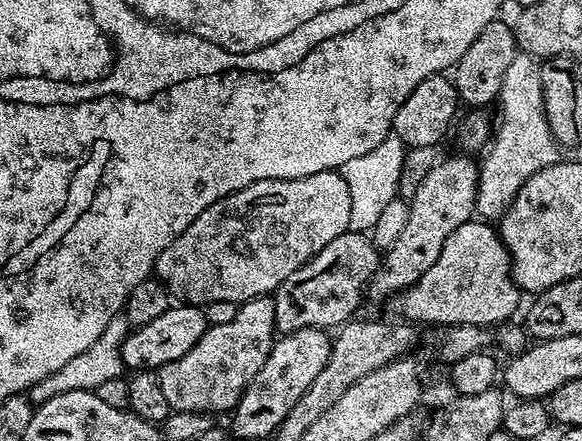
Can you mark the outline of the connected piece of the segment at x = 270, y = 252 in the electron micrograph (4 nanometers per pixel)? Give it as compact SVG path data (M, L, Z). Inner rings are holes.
M325 171L299 179L256 181L252 185L248 185L228 197L218 199L212 205L208 205L208 209L204 209L204 213L200 213L200 217L196 217L196 221L192 221L192 225L188 225L188 229L184 233L180 233L180 237L176 237L172 241L172 245L168 245L168 249L160 255L156 264L156 278L159 283L166 286L166 290L175 300L186 305L205 305L212 301L232 301L241 305L247 303L250 299L258 299L262 295L273 296L281 283L288 281L288 277L292 277L292 273L296 273L296 269L300 269L313 255L320 253L320 249L324 249L326 245L336 241L336 237L340 237L345 231L350 230L351 217L352 200L348 193L348 185L338 171Z

